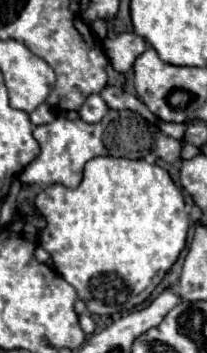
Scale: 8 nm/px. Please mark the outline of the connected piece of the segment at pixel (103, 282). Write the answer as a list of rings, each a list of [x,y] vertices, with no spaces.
[[[94,157],[86,163],[84,179],[76,189],[50,185],[38,193],[34,207],[46,219],[46,229],[40,231],[40,245],[52,255],[58,275],[78,291],[86,309],[94,315],[126,315],[142,305],[178,261],[190,227],[184,197],[168,171],[144,159]]]

